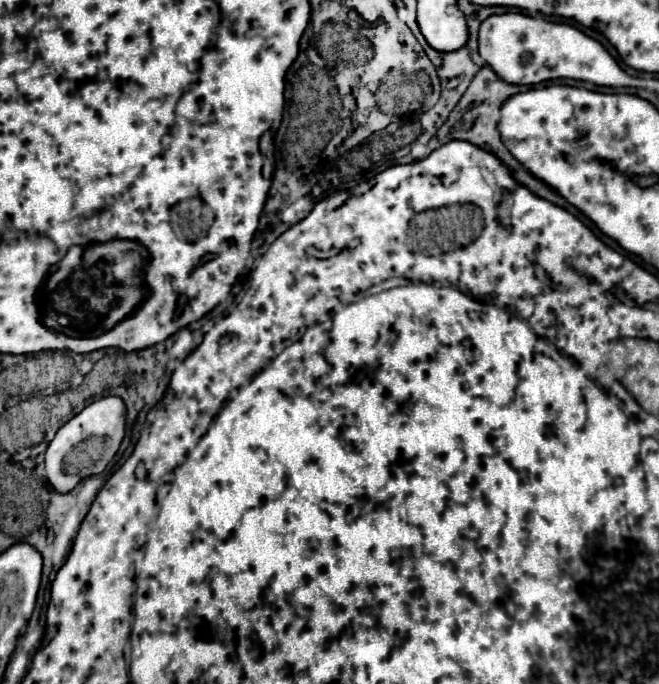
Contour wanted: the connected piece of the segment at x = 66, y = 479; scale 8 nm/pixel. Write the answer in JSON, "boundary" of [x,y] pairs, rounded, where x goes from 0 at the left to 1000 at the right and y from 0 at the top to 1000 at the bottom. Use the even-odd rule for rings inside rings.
{"boundary":[[[158,579],[134,591],[109,614],[103,614],[73,649],[70,658],[70,696],[88,719],[109,716],[121,702],[152,693],[182,655],[191,632],[191,594],[182,579]]]}

